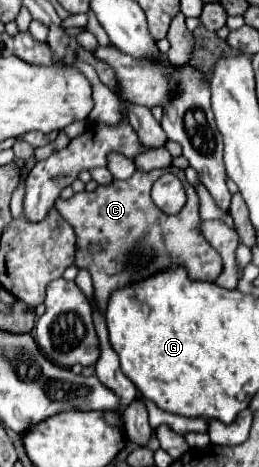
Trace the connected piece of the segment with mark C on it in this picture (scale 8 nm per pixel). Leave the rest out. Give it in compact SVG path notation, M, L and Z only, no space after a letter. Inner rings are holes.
M170 165L168 169L154 169L150 173L136 171L130 179L98 187L94 193L82 191L72 199L58 199L56 209L76 233L76 263L92 275L94 299L100 313L106 313L110 293L116 289L138 283L170 267L184 267L194 281L214 281L222 273L222 259L198 233L198 195L178 167ZM164 173L174 173L188 195L188 205L176 215L162 213L150 199L152 183Z

